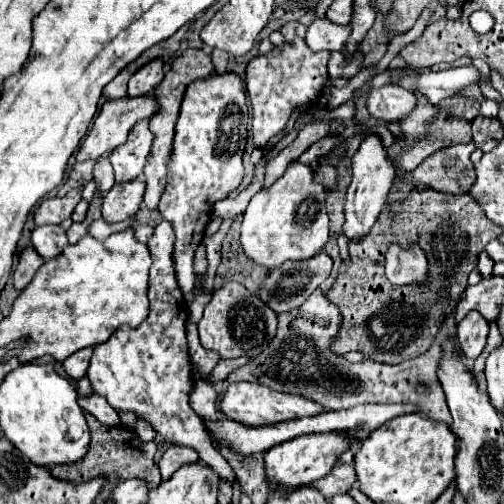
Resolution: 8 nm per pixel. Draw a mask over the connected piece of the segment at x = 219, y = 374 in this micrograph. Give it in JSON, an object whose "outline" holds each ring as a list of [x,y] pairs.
{"outline":[[[235,358],[235,360],[221,360],[215,368],[213,368],[213,372],[209,374],[209,382],[219,382],[219,380],[225,380],[235,368],[239,368],[239,366],[243,366],[243,364],[247,364],[249,360],[247,358]]]}

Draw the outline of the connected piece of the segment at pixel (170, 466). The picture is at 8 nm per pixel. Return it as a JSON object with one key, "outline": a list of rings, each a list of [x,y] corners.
{"outline":[[[171,444],[171,446],[163,452],[163,456],[161,456],[161,460],[159,460],[161,478],[167,480],[167,478],[171,478],[173,472],[179,470],[179,466],[183,466],[183,464],[193,464],[193,462],[197,462],[197,460],[199,460],[197,452],[191,450],[189,446],[175,446],[175,444]]]}

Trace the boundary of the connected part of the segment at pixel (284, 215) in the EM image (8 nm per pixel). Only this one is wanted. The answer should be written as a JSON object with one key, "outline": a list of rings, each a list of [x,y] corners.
{"outline":[[[293,162],[279,180],[249,200],[241,222],[241,246],[245,254],[259,266],[277,268],[287,260],[307,260],[321,252],[329,238],[325,200],[325,190],[315,182],[313,168]]]}

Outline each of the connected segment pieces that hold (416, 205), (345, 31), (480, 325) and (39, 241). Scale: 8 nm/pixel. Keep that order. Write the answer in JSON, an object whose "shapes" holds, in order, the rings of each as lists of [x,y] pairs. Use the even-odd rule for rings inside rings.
{"shapes":[[[[423,188],[423,190],[413,190],[403,204],[393,204],[391,208],[397,210],[395,216],[389,212],[383,212],[363,240],[349,242],[351,266],[339,268],[339,276],[331,286],[331,290],[327,292],[327,298],[333,304],[337,304],[343,314],[343,326],[341,326],[339,338],[333,344],[335,352],[343,354],[343,352],[359,350],[369,360],[399,364],[403,360],[409,360],[427,352],[427,348],[433,344],[443,320],[453,312],[457,300],[467,288],[467,276],[477,266],[479,254],[485,250],[489,240],[499,236],[499,226],[495,226],[493,222],[487,222],[487,216],[483,214],[483,210],[479,210],[479,204],[475,204],[469,194],[451,196],[445,192],[437,192],[433,188]],[[391,238],[399,242],[401,238],[413,238],[417,246],[427,254],[429,266],[431,266],[429,270],[431,282],[427,286],[393,286],[391,282],[387,282],[387,276],[383,274],[383,262],[385,262],[383,256]]],[[[321,18],[321,20],[315,20],[309,24],[305,42],[313,52],[339,50],[343,54],[349,34],[351,34],[349,26],[337,26],[333,22],[327,22],[325,18]]],[[[469,312],[457,324],[457,340],[459,340],[461,352],[467,360],[475,360],[483,352],[487,332],[489,332],[487,320],[479,312]]],[[[39,226],[33,230],[31,242],[45,260],[51,260],[61,254],[63,246],[67,246],[67,236],[61,226]]]]}

